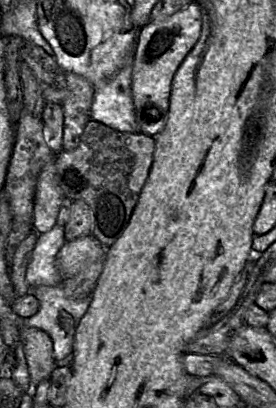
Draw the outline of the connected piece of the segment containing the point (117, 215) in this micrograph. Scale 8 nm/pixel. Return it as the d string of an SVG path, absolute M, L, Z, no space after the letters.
M90 119L79 145L71 151L62 150L55 156L57 182L64 197L74 201L83 200L93 216L92 235L105 247L111 247L125 230L140 192L148 177L155 151L155 137L142 133L120 132Z

